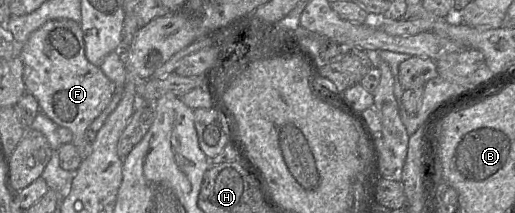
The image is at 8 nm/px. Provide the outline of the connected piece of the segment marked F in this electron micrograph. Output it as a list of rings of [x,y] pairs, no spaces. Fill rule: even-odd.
[[[70,19],[50,20],[34,31],[22,46],[21,57],[24,64],[23,80],[26,92],[38,101],[40,111],[47,115],[58,126],[66,127],[73,134],[75,145],[81,159],[91,154],[92,144],[88,143],[84,134],[93,120],[109,105],[115,92],[115,84],[101,70],[86,58],[85,44],[81,25]]]

